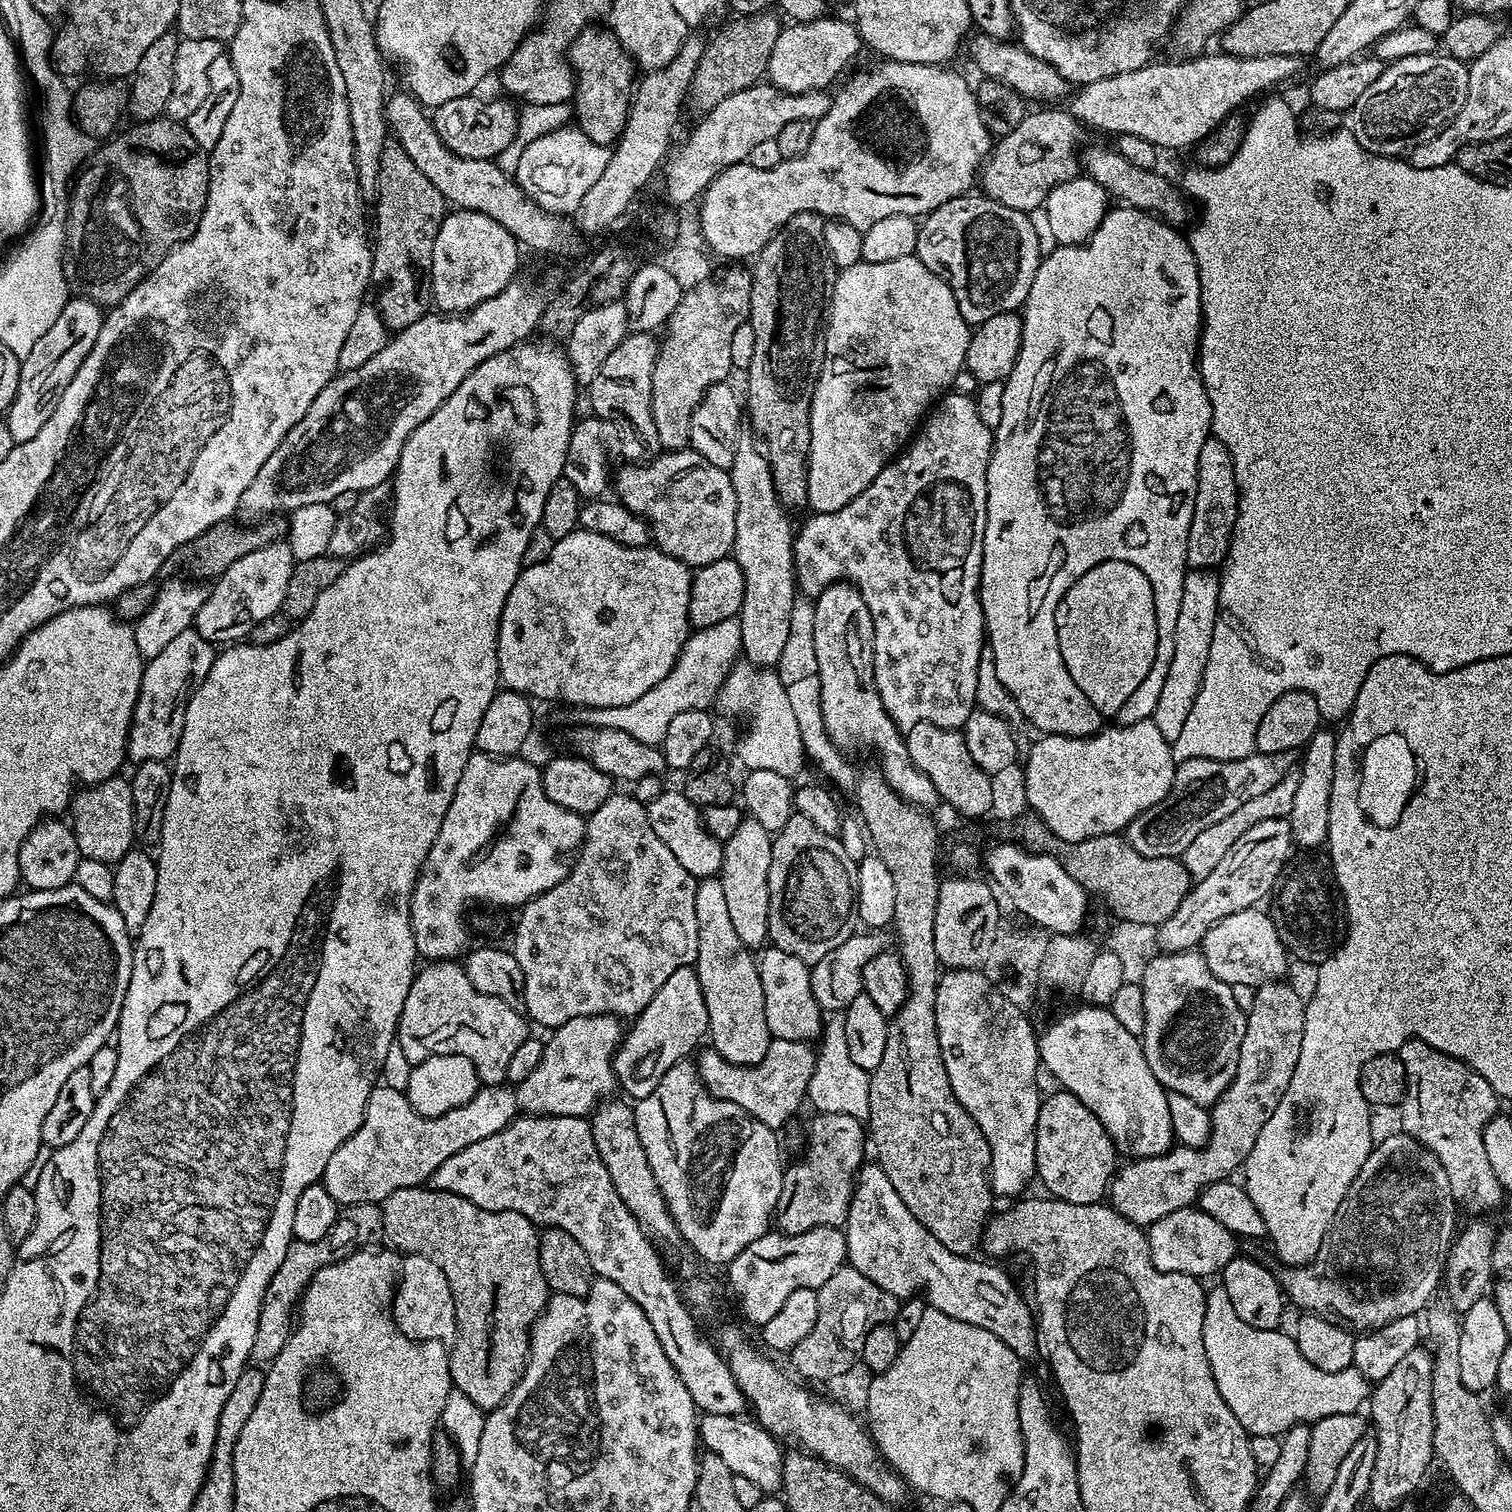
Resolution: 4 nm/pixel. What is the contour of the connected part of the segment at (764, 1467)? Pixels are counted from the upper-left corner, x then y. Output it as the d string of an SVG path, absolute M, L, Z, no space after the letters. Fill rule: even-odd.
M714 1414L713 1416L705 1415L698 1424L698 1440L707 1451L718 1454L718 1458L722 1458L722 1462L726 1462L726 1466L730 1466L730 1470L735 1476L742 1478L750 1478L750 1482L756 1483L765 1494L772 1494L777 1491L784 1483L784 1454L785 1449L782 1447L781 1441L775 1436L771 1436L767 1430L760 1427L755 1419L747 1418L744 1420L743 1415L723 1416L722 1414Z

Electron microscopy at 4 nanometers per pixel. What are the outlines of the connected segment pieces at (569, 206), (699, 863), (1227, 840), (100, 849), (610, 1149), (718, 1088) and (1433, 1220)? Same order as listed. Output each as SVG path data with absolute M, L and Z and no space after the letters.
M565 126L524 145L514 169L514 179L521 190L547 212L572 214L582 198L586 198L586 190L602 178L609 155L605 145L591 140L579 127Z
M665 790L652 799L648 805L650 826L654 826L654 834L662 838L662 843L678 858L678 863L691 875L697 878L712 878L719 873L722 866L724 846L715 840L704 826L701 809L690 798L686 798L683 791Z
M1293 770L1290 774L1286 774L1286 778L1282 778L1282 782L1278 782L1278 786L1266 790L1266 794L1262 794L1258 798L1250 798L1250 802L1238 806L1238 810L1234 810L1234 814L1226 814L1226 818L1222 818L1222 822L1214 822L1214 826L1206 826L1206 830L1202 830L1202 834L1198 834L1198 838L1194 838L1194 842L1190 842L1190 846L1186 846L1182 857L1193 881L1204 880L1206 874L1210 874L1210 870L1214 870L1214 866L1218 866L1218 862L1222 862L1222 858L1226 858L1226 854L1230 854L1234 842L1238 842L1238 838L1242 838L1242 834L1246 834L1246 830L1258 826L1258 822L1270 822L1291 817L1299 781L1299 771Z
M117 774L100 784L81 787L72 797L70 827L78 842L81 857L115 866L127 852L133 851L135 814L131 786L123 775Z
M608 1098L597 1103L590 1116L594 1146L598 1146L598 1158L602 1166L606 1166L606 1174L610 1174L610 1182L614 1182L614 1190L618 1190L618 1198L626 1202L626 1210L634 1214L634 1218L649 1237L661 1245L662 1243L679 1245L682 1240L680 1231L666 1206L666 1198L654 1178L654 1170L650 1170L646 1150L642 1150L642 1138L638 1138L633 1105L623 1104L616 1099Z
M777 1040L768 1043L768 1049L757 1064L735 1064L714 1050L701 1051L700 1060L695 1061L697 1072L704 1088L719 1100L734 1102L734 1106L742 1106L758 1122L770 1126L774 1130L780 1127L805 1103L810 1074L814 1074L817 1049L807 1040Z
M1397 1130L1393 1136L1388 1136L1384 1141L1373 1147L1372 1153L1366 1158L1358 1178L1350 1186L1342 1206L1338 1206L1338 1214L1318 1250L1318 1254L1312 1259L1311 1264L1297 1264L1295 1266L1284 1266L1279 1269L1278 1279L1281 1288L1284 1289L1285 1297L1292 1300L1304 1314L1315 1314L1326 1318L1326 1322L1339 1324L1341 1328L1347 1328L1356 1334L1363 1334L1372 1331L1373 1328L1381 1328L1398 1318L1406 1318L1423 1313L1429 1307L1428 1299L1435 1294L1436 1288L1441 1287L1444 1275L1444 1262L1446 1259L1446 1243L1444 1244L1444 1196L1446 1197L1446 1181L1444 1171L1438 1162L1436 1155L1423 1148L1412 1136Z

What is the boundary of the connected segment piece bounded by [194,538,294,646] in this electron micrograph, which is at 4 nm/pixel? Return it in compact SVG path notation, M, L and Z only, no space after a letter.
M280 538L238 558L223 574L215 577L213 584L216 585L207 589L206 602L202 602L194 621L196 632L213 646L228 646L251 637L254 626L258 626L262 618L281 611L293 565L291 546Z

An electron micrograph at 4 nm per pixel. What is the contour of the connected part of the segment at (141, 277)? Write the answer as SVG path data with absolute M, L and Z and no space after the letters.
M167 118L136 122L131 126L133 128L129 132L122 133L117 140L112 138L107 142L101 143L104 145L101 148L99 145L91 153L90 159L79 169L78 175L75 177L74 185L76 184L76 189L73 192L71 190L68 202L68 222L65 230L67 247L64 249L64 277L68 279L69 285L76 286L76 284L80 284L79 295L83 299L92 300L104 310L111 310L117 304L122 304L130 294L130 290L137 288L159 266L162 258L166 258L166 254L170 254L177 244L190 239L198 226L198 222L202 218L204 207L206 206L206 198L208 197L209 153L202 146L198 146L198 142L194 142L194 137L190 135L190 130L187 126L181 123L181 121Z

